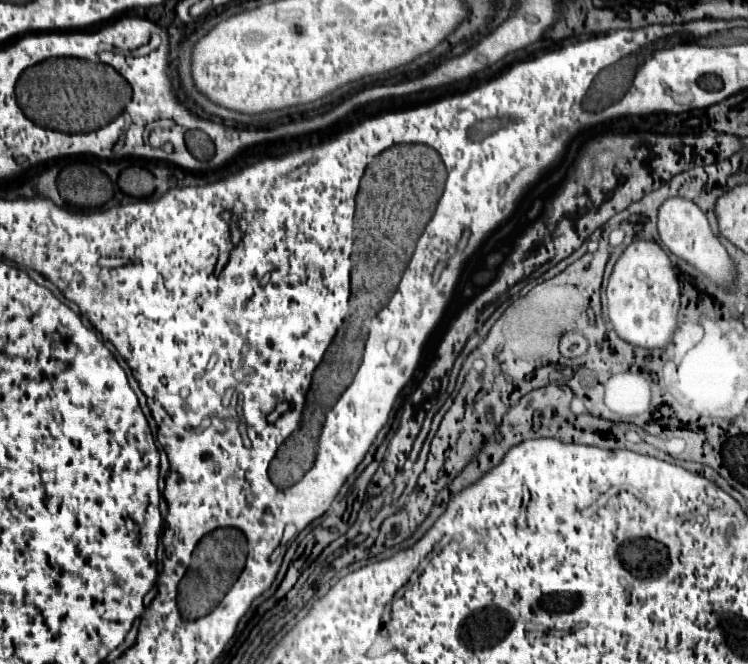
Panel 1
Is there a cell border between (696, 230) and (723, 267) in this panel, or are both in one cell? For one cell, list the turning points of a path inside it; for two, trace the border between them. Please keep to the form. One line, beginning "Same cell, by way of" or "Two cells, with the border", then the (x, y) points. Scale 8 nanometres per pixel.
Same cell, by way of (701, 252)

